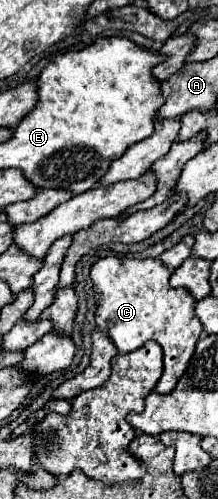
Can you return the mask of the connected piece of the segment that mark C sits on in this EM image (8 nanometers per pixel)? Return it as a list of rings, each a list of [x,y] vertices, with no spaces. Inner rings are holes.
[[[116,256],[100,258],[92,270],[96,300],[96,326],[114,342],[120,354],[138,350],[146,342],[154,340],[164,350],[164,372],[156,384],[158,394],[168,394],[184,374],[194,346],[202,334],[202,324],[194,314],[196,300],[188,290],[170,288],[170,270],[162,262],[146,260],[120,260]]]

